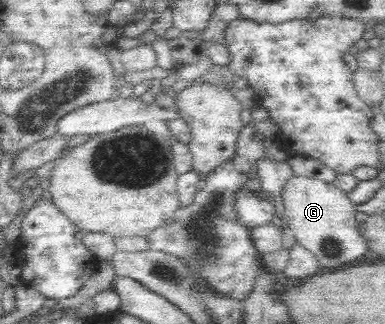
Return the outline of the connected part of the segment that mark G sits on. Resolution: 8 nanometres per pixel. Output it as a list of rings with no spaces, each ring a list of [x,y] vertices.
[[[293,175],[285,184],[279,209],[277,223],[282,228],[291,229],[295,243],[309,250],[317,259],[319,267],[335,269],[363,259],[368,247],[366,239],[357,229],[356,205],[334,183],[327,184],[319,179]]]

